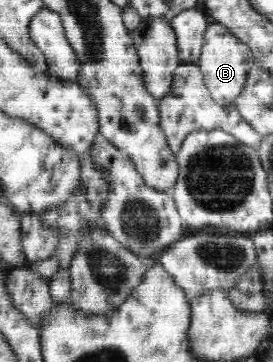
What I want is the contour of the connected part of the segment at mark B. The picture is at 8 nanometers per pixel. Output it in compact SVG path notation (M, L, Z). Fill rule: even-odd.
M215 22L207 26L200 56L197 61L211 97L224 107L233 105L246 86L250 73L257 67L251 48L233 35L223 24Z

